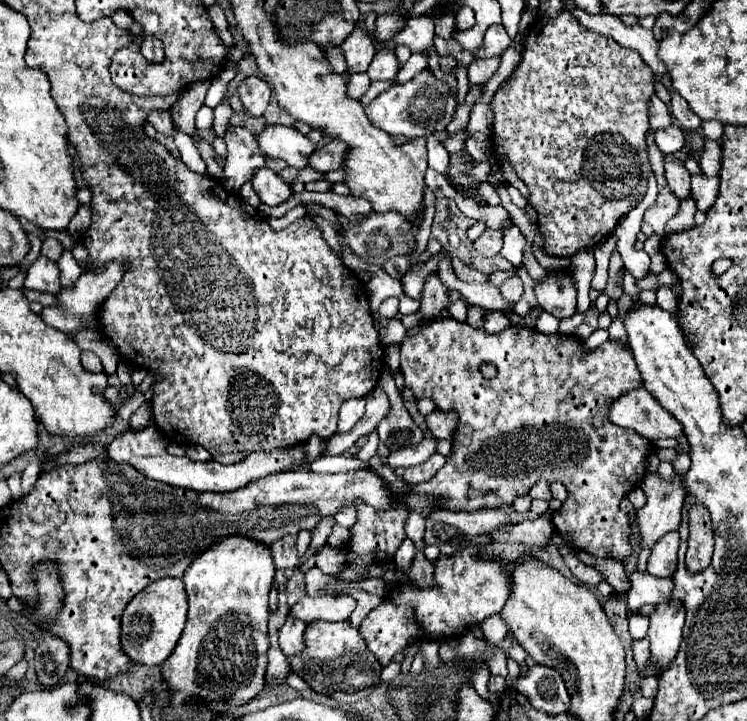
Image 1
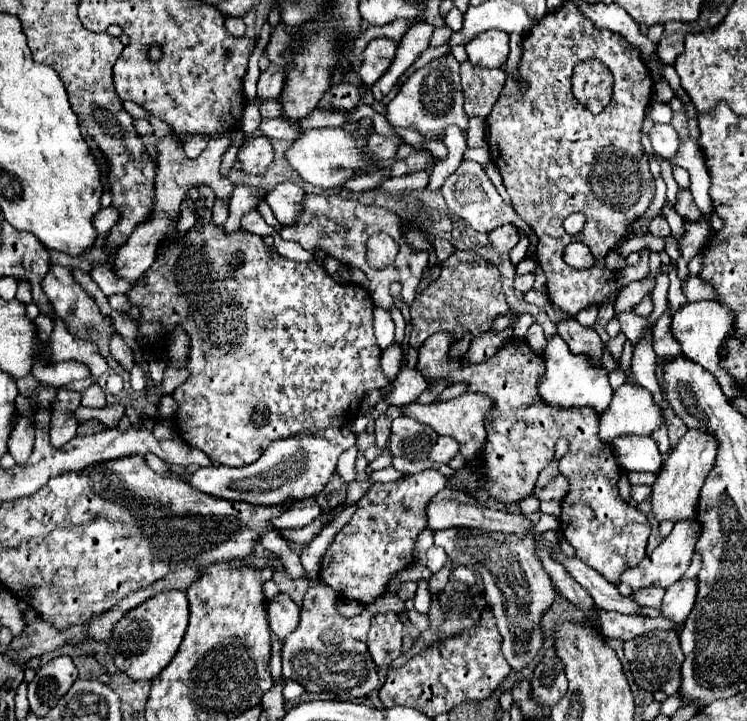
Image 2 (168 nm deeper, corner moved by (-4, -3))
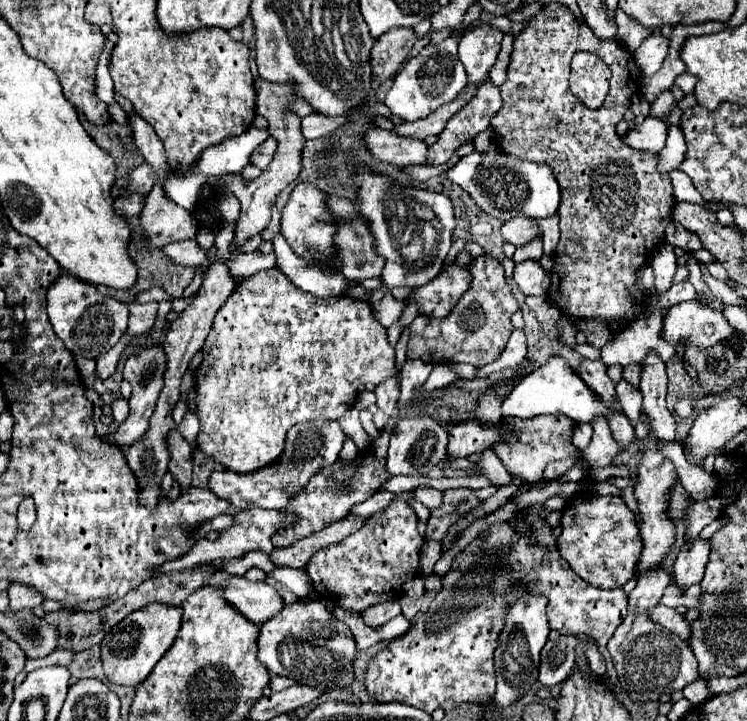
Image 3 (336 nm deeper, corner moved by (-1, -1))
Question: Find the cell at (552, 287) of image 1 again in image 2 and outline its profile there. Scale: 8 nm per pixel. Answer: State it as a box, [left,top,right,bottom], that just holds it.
[558,319,604,365]

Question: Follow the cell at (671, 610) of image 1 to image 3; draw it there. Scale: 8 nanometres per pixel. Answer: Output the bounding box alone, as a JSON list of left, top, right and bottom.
[673,539,709,591]

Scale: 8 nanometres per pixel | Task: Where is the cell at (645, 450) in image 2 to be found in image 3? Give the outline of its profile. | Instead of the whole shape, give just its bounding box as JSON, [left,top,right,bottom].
[503,355,637,451]

